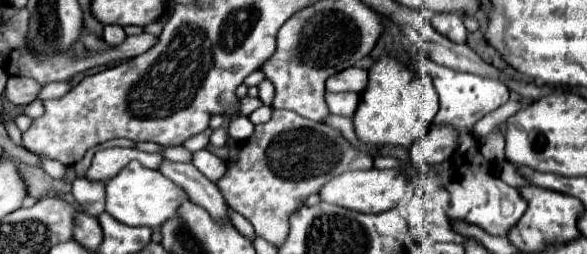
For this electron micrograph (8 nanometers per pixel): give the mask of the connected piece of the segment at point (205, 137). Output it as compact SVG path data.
M206 128L206 130L204 130L200 134L188 139L184 143L184 147L187 148L192 153L204 149L209 142L211 134L212 134L212 129Z

